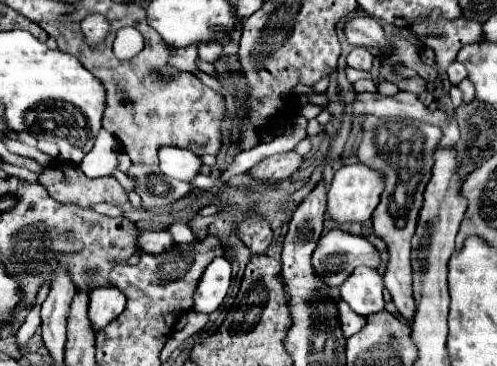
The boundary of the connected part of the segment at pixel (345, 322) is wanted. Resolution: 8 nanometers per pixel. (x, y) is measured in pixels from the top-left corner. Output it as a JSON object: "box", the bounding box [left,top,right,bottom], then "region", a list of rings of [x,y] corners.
{"box":[335,300,365,338],"region":[[[335,300],[335,306],[337,306],[337,312],[339,312],[337,318],[339,318],[339,326],[341,326],[343,334],[349,338],[355,332],[359,332],[361,326],[363,326],[363,322],[365,322],[365,318],[357,316],[343,300]]]}

